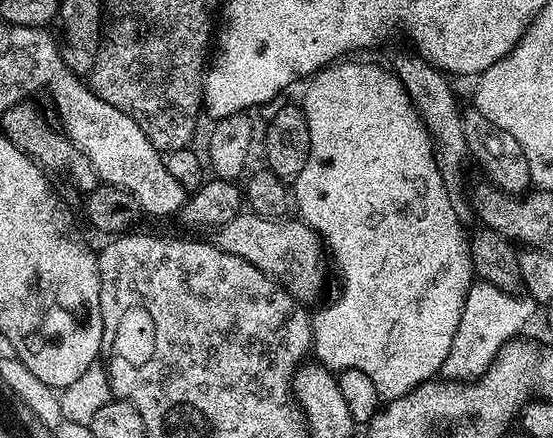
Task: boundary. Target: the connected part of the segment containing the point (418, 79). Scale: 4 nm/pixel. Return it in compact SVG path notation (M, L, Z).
M414 52L399 53L395 57L393 72L399 78L411 100L415 103L415 111L429 133L433 134L434 144L437 146L437 160L448 178L459 173L459 165L469 161L465 131L463 130L463 117L460 106L455 106L455 97L447 86L448 78L434 65L424 61Z

